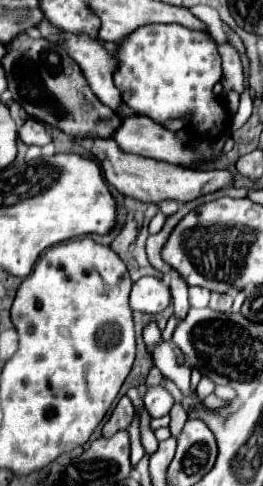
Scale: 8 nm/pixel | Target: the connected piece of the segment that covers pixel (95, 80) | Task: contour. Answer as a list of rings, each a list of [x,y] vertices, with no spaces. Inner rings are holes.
[[[63,34],[61,38],[69,46],[69,56],[81,66],[93,94],[117,112],[121,108],[121,92],[113,84],[113,72],[119,64],[117,54],[105,50],[97,40],[85,34]]]

